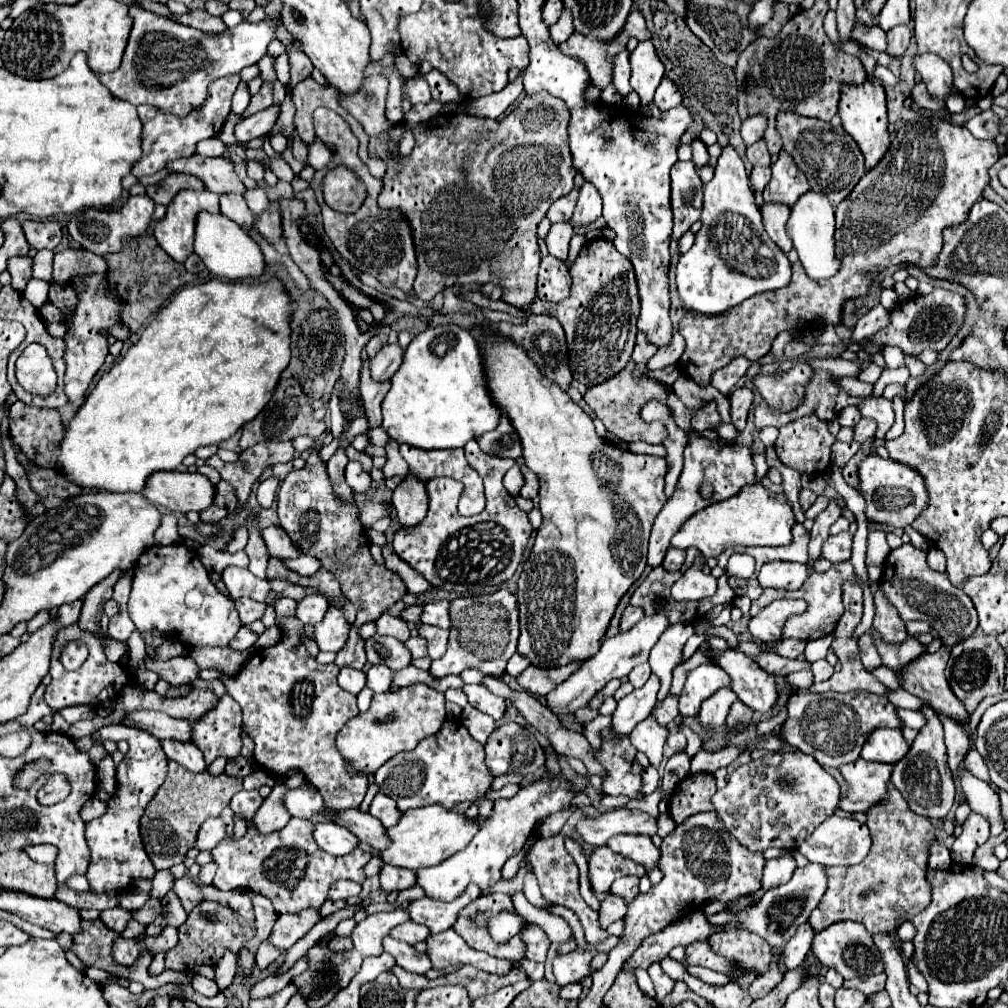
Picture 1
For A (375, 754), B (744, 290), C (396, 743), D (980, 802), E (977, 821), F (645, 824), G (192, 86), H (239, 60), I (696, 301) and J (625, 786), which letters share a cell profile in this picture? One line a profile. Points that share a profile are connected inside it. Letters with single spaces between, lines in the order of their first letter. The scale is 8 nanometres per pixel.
A C
B I
D
E
F
G H
J

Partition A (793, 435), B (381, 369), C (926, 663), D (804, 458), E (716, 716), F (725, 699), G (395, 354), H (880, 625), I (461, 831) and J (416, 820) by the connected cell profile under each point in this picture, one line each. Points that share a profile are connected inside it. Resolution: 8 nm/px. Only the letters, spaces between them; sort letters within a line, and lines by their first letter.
A D
B G
C
E F
H
I J

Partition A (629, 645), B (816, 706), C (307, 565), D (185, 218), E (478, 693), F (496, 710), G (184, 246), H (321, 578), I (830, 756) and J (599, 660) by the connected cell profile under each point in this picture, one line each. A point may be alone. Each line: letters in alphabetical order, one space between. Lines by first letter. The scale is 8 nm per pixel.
A J
B I
C
D G
E F
H

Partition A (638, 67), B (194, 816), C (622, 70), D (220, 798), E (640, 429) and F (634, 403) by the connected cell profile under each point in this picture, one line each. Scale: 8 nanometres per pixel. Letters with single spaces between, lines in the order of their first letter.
A
B D
C
E F

